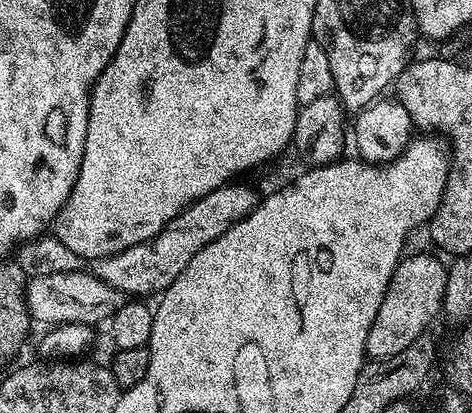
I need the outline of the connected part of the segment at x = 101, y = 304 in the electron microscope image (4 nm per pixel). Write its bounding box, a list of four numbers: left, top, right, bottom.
[24,270,125,326]

